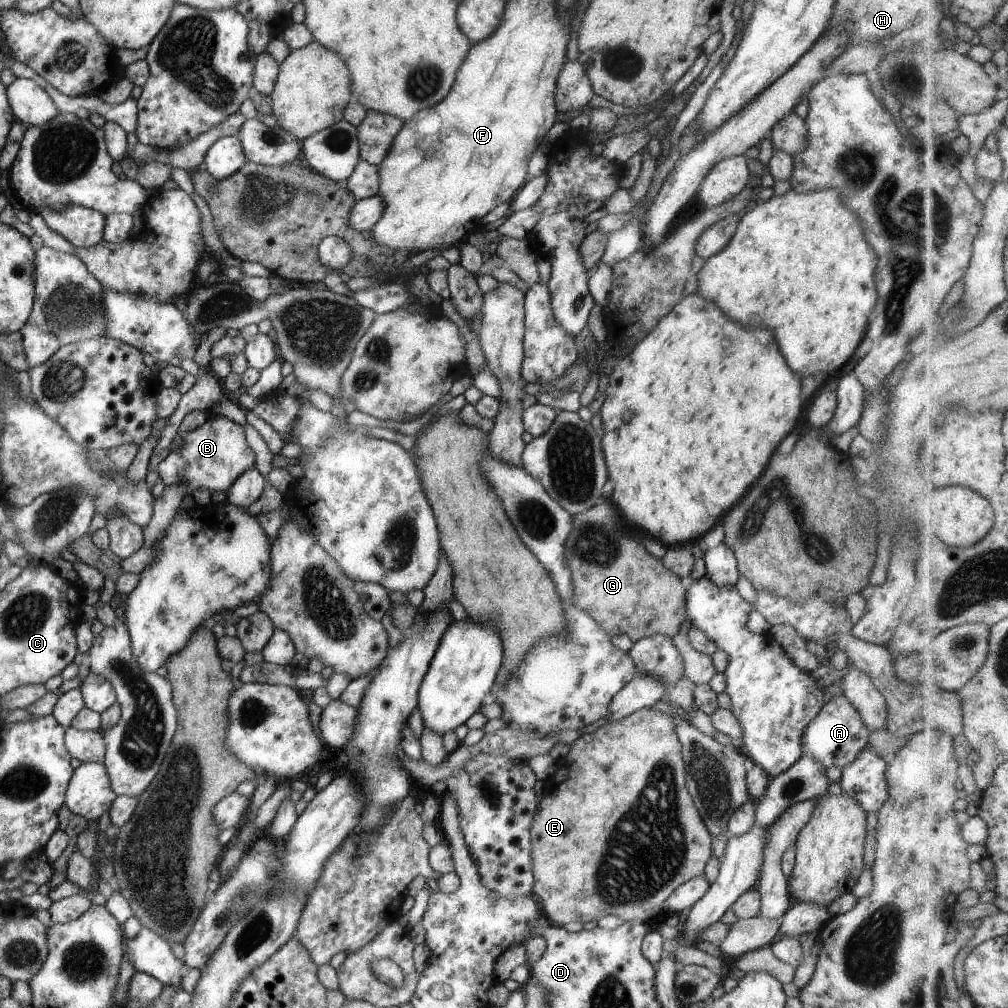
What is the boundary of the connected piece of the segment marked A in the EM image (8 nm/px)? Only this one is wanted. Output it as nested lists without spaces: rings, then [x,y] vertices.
[[[833,696],[819,709],[819,712],[807,724],[803,730],[801,738],[801,752],[805,756],[813,758],[823,764],[823,768],[828,766],[839,766],[843,768],[855,760],[855,756],[868,744],[869,730],[861,720],[855,707],[844,697]]]

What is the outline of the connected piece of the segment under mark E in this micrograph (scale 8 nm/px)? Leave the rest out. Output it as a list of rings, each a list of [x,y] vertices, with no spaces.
[[[641,708],[628,714],[625,718],[615,722],[598,724],[581,732],[573,742],[565,755],[563,768],[557,772],[563,772],[563,782],[555,784],[555,788],[544,789],[538,800],[535,816],[529,827],[531,872],[535,884],[531,886],[533,895],[539,903],[541,913],[552,923],[564,927],[569,922],[583,924],[589,920],[597,920],[607,915],[616,916],[621,920],[646,924],[660,911],[664,900],[681,884],[694,876],[703,875],[709,856],[712,854],[711,836],[705,824],[701,820],[691,795],[684,784],[684,764],[681,756],[681,746],[675,732],[673,718],[665,716],[663,712],[655,712],[650,708]]]

